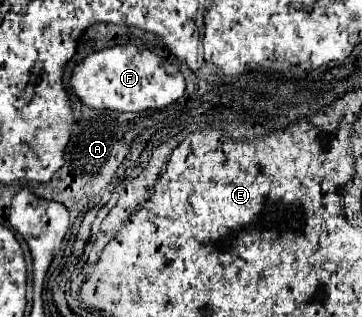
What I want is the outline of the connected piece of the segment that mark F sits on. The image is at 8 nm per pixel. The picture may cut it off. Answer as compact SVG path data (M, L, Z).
M117 45L95 51L79 61L69 79L73 95L91 109L117 109L139 113L147 109L163 109L176 102L185 93L185 77L179 67L165 67L165 59L135 45Z

